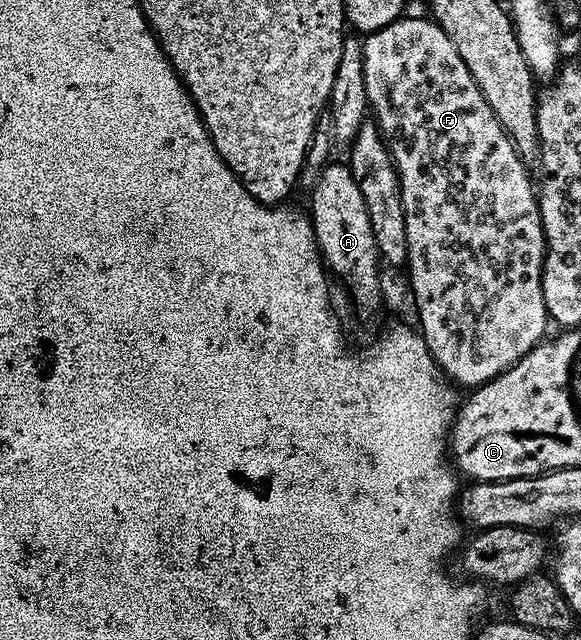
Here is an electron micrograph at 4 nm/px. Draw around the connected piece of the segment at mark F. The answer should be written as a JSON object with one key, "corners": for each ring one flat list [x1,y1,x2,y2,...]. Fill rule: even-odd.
{"corners":[[402,16,397,21,387,24,387,28,368,35,361,47,363,76,367,84,369,110,389,149,400,182,402,206,406,218,407,269,409,268,407,286,411,291,411,298,413,294,414,304,417,305,417,318,421,321,419,333,424,338,433,361,437,363,446,379,452,380,458,387,476,388,484,386,492,378,499,377,504,370,510,370,519,359,527,356,546,337,545,325,550,325,551,319,543,300,545,233,541,223,539,198,535,193,535,182,529,179,529,174,525,171,528,170,526,163,521,161,513,142,499,124,495,112,491,110,491,104,483,100,483,92,479,92,471,72,467,72,467,64,463,64,459,52,455,52,455,44,451,44,447,32,443,32,443,28,436,22,428,17,425,18]]}

